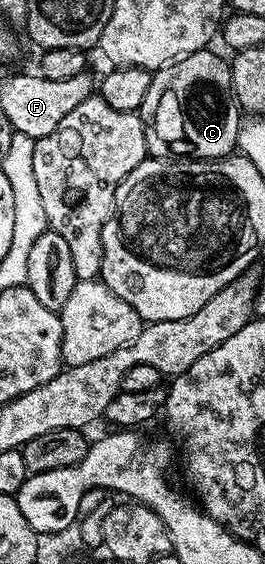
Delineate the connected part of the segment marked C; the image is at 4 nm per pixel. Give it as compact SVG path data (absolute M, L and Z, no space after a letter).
M206 49L168 63L166 67L158 67L152 72L153 80L147 89L147 97L143 97L139 112L145 123L145 149L152 158L226 159L238 150L237 134L241 131L243 115L233 97L229 65L228 58L216 55L213 49Z

